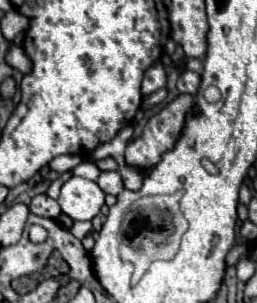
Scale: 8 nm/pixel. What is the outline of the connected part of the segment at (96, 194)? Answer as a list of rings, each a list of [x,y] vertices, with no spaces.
[[[71,177],[61,187],[61,195],[57,203],[61,211],[67,213],[71,219],[91,221],[101,211],[105,203],[105,195],[97,183],[83,177]]]

